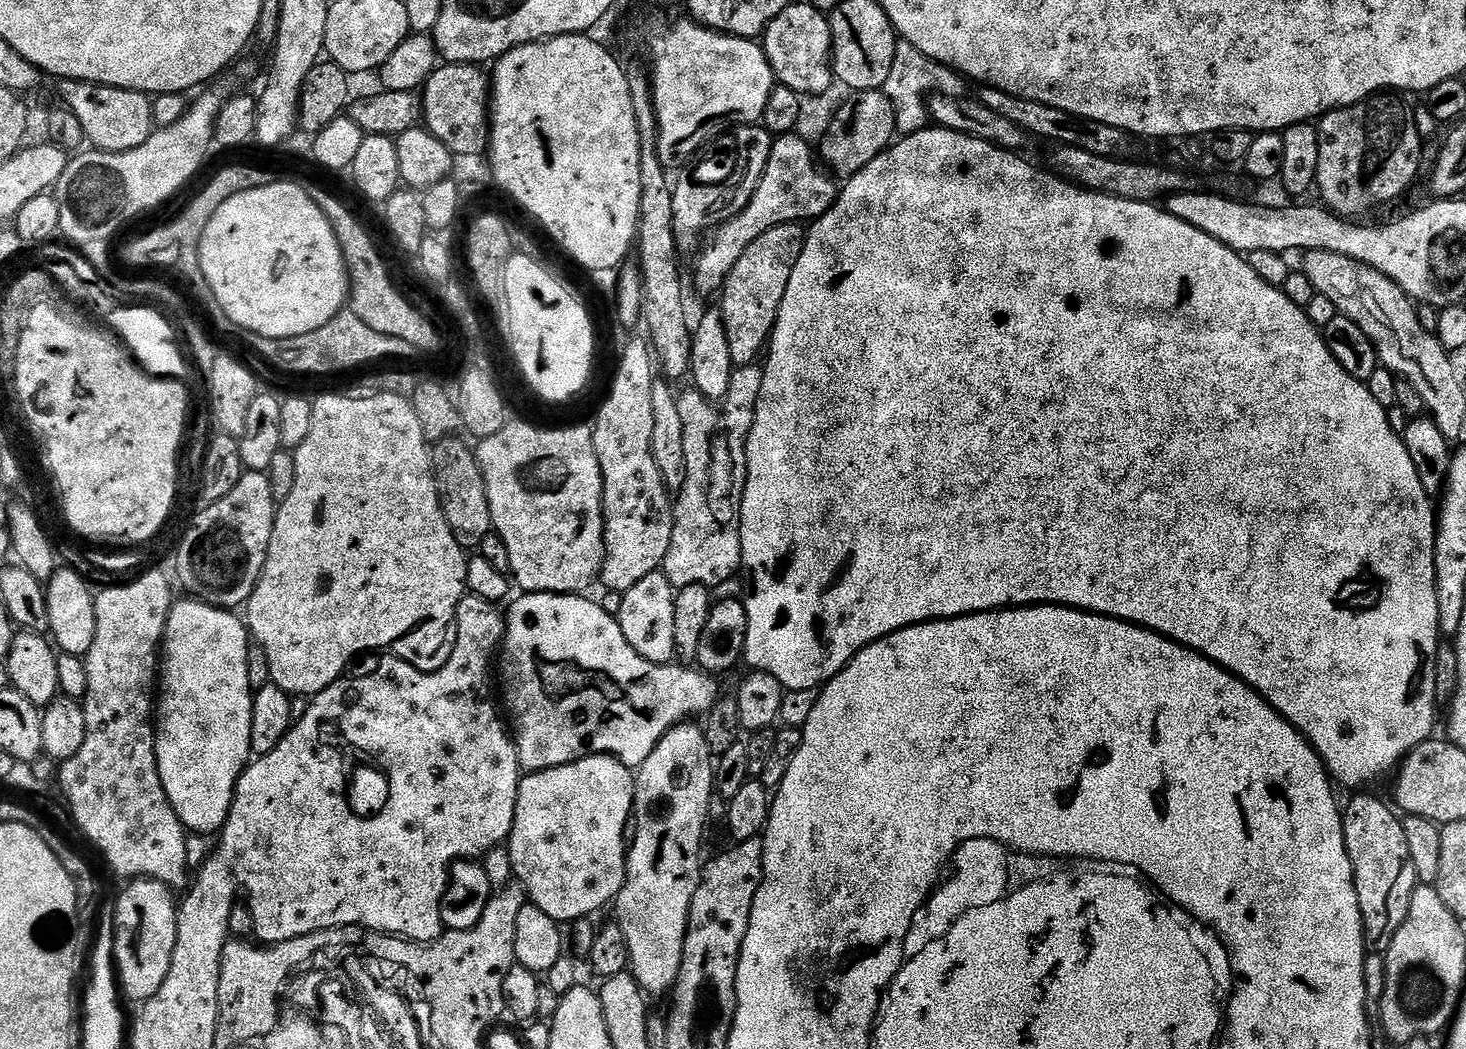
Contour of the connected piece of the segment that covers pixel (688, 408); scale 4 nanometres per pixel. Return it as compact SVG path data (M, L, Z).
M759 363L739 365L733 371L730 390L719 407L695 390L679 397L682 426L686 430L686 480L674 500L670 550L662 565L664 577L673 589L679 590L691 584L724 584L735 572L741 571L740 499L744 496L744 479L748 473L744 443L748 441L748 432L752 428L763 377L764 370Z

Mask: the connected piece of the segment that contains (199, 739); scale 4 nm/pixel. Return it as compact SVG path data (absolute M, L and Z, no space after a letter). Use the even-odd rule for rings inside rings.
M195 598L177 599L164 627L162 667L158 672L156 761L166 798L174 806L185 829L192 834L216 834L230 814L236 783L250 763L250 726L253 690L246 678L246 654L250 633L235 611L215 608Z

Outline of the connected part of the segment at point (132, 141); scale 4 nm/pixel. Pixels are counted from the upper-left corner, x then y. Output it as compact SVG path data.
M58 78L55 84L63 105L77 115L85 139L97 151L126 152L144 144L154 130L151 99L143 92L88 80Z

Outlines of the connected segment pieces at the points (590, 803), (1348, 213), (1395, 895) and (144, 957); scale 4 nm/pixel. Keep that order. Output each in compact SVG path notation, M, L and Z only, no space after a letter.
M593 754L572 764L527 773L520 781L512 833L506 841L513 877L524 887L527 899L557 922L580 920L607 904L609 907L622 890L626 878L628 853L624 831L633 819L635 803L633 769L615 756Z
M1377 94L1361 104L1335 108L1319 117L1318 174L1316 188L1325 205L1338 216L1364 218L1375 208L1392 204L1421 175L1422 137L1437 135L1434 114L1426 106L1416 112L1416 124L1408 108L1395 95Z
M1368 794L1353 795L1356 797L1348 805L1346 803L1343 805L1344 841L1352 863L1352 873L1356 879L1358 906L1364 923L1364 947L1369 953L1383 954L1388 951L1390 942L1402 926L1402 922L1406 922L1406 914L1410 910L1410 902L1414 890L1418 887L1418 881L1414 861L1410 859L1410 850L1406 843L1403 819L1397 815L1391 803L1383 804L1376 796L1364 795Z
M136 878L116 900L114 911L114 969L118 988L135 1002L149 1000L166 982L178 938L178 900L173 889L157 880Z

